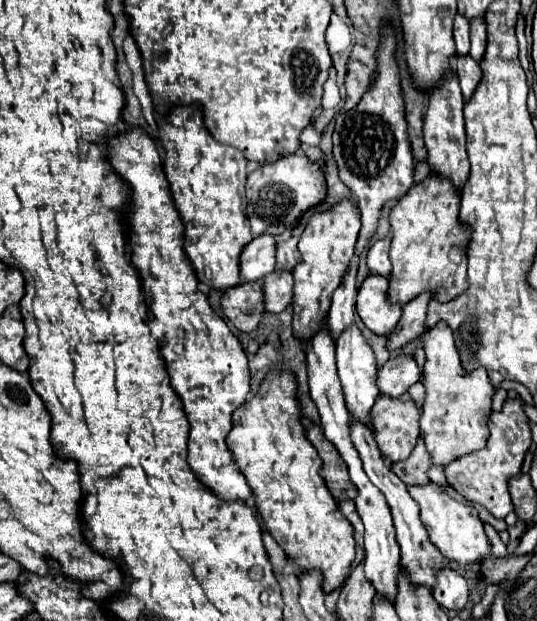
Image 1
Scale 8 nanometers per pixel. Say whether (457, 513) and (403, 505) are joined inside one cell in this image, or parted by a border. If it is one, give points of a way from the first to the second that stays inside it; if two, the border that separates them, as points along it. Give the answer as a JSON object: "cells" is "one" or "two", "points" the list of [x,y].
{"cells":"two","points":[[408,487],[412,498],[418,503],[421,521],[428,531],[432,544],[435,544],[449,561]]}

